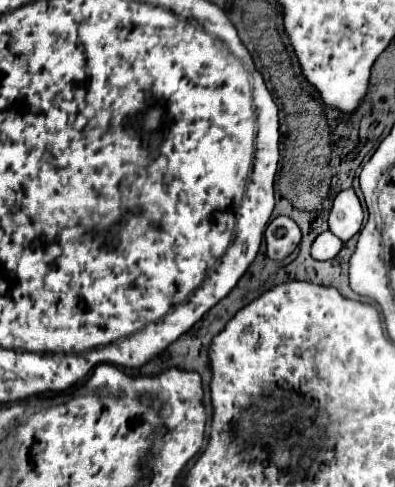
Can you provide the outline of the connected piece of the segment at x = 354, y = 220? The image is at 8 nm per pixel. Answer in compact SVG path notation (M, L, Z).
M353 188L337 194L329 214L329 230L337 234L343 242L355 236L363 224L363 208Z

